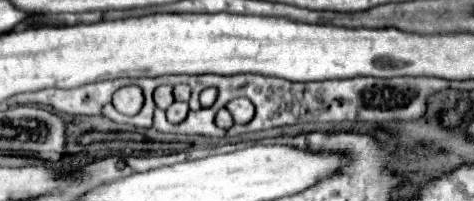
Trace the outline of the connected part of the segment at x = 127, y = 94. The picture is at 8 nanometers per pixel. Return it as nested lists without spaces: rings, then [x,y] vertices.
[[[125,86],[113,94],[113,106],[125,116],[135,116],[143,108],[143,92],[139,86]]]

